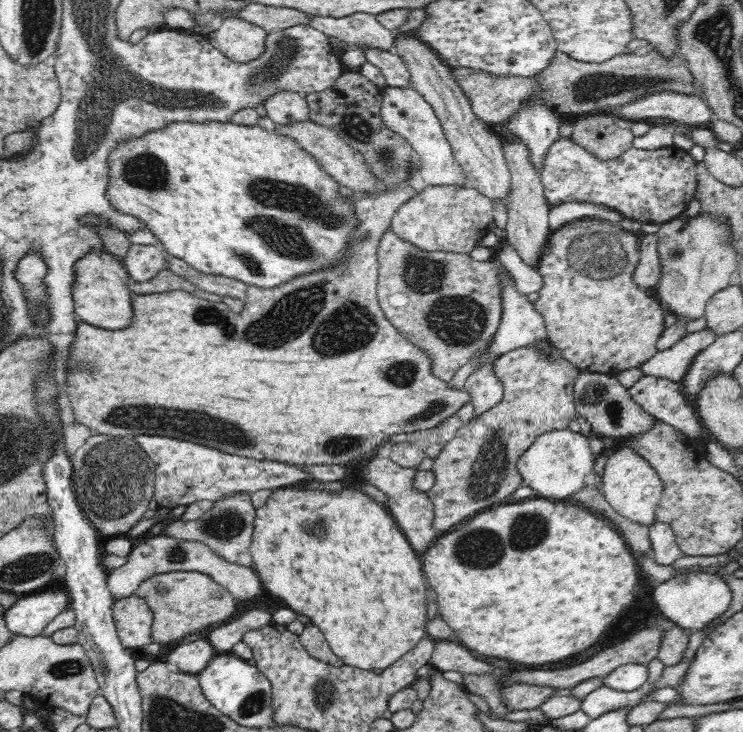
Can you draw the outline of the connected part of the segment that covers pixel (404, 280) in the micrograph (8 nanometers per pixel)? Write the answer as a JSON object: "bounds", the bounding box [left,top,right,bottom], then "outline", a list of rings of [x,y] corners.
{"bounds":[377,230,502,382],"outline":[[[392,230],[380,242],[378,261],[380,273],[377,297],[385,317],[404,339],[429,358],[432,376],[442,382],[450,382],[456,371],[489,343],[498,328],[502,312],[498,285],[501,262],[476,261],[469,254],[420,251],[404,243]]]}

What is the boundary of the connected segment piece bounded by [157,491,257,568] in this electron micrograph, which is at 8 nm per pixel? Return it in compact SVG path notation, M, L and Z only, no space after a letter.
M244 491L226 493L212 501L212 506L194 520L174 518L161 525L157 531L161 536L175 538L178 542L199 542L207 546L216 556L230 564L239 564L252 568L253 558L250 553L256 507L252 503L252 494Z

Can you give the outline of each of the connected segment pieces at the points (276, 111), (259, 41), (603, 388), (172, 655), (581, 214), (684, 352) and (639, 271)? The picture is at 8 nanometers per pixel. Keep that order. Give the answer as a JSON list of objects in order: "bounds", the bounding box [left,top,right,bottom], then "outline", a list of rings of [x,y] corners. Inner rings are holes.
[{"bounds":[263,89,309,125],"outline":[[[290,89],[274,91],[263,102],[267,116],[277,125],[309,120],[307,102],[302,93]]]},{"bounds":[207,18,269,64],"outline":[[[224,18],[220,21],[220,26],[207,37],[212,46],[228,60],[248,64],[264,56],[268,34],[269,31],[251,22],[239,18]]]},{"bounds":[573,371,654,439],"outline":[[[580,371],[573,385],[575,409],[579,416],[585,417],[591,423],[593,434],[620,439],[644,432],[652,426],[654,417],[632,399],[632,395],[620,384],[616,376]]]},{"bounds":[167,635,214,675],"outline":[[[207,635],[189,643],[184,643],[172,650],[167,657],[167,664],[180,673],[198,675],[214,658],[214,645]]]},{"bounds":[549,199,625,233],"outline":[[[574,199],[570,200],[570,202],[562,202],[562,204],[549,207],[549,224],[552,233],[564,225],[590,217],[612,223],[625,220],[625,217],[620,212],[617,212],[615,208],[587,202],[586,200]]]},{"bounds":[640,329,715,382],"outline":[[[705,329],[686,335],[669,350],[654,354],[640,369],[646,376],[679,382],[692,359],[715,340],[713,332]]]},{"bounds":[632,234,660,289],"outline":[[[658,234],[642,235],[636,270],[632,274],[634,285],[648,289],[660,280],[660,262],[658,251]]]}]

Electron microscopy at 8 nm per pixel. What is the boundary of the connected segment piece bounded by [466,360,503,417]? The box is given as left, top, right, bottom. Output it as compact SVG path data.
M492 360L470 374L466 388L472 390L473 416L482 414L485 410L492 408L496 403L502 402L503 386L491 371Z

